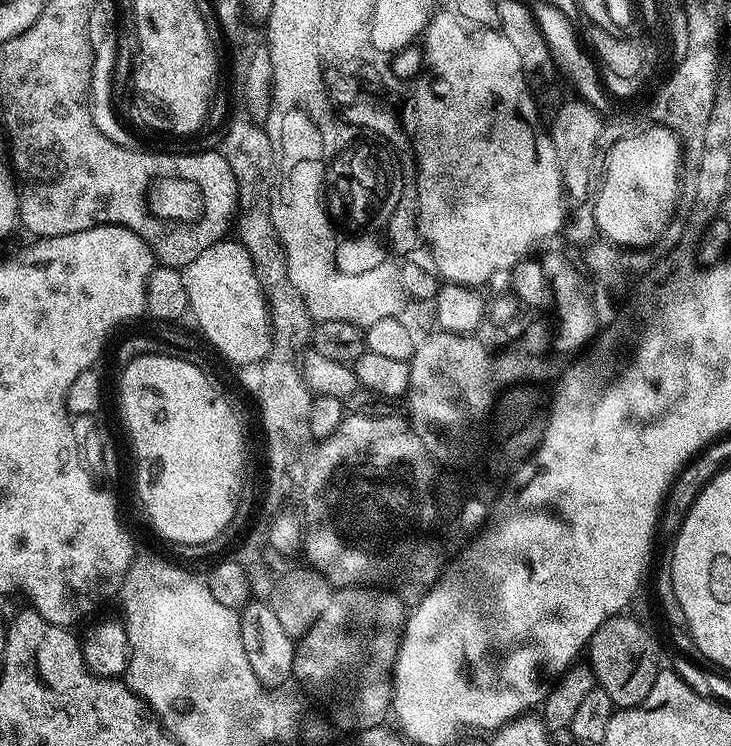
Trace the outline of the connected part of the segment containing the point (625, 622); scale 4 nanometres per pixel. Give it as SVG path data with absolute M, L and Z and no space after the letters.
M620 613L598 626L589 640L588 663L595 672L597 685L606 690L613 707L632 708L640 705L650 692L661 669L661 641L640 622Z

